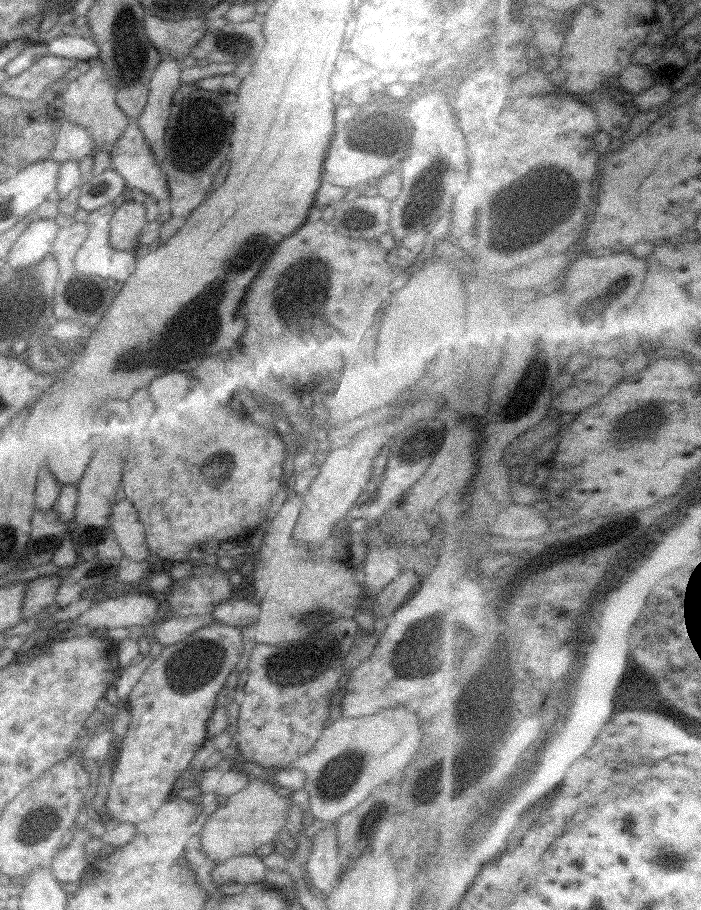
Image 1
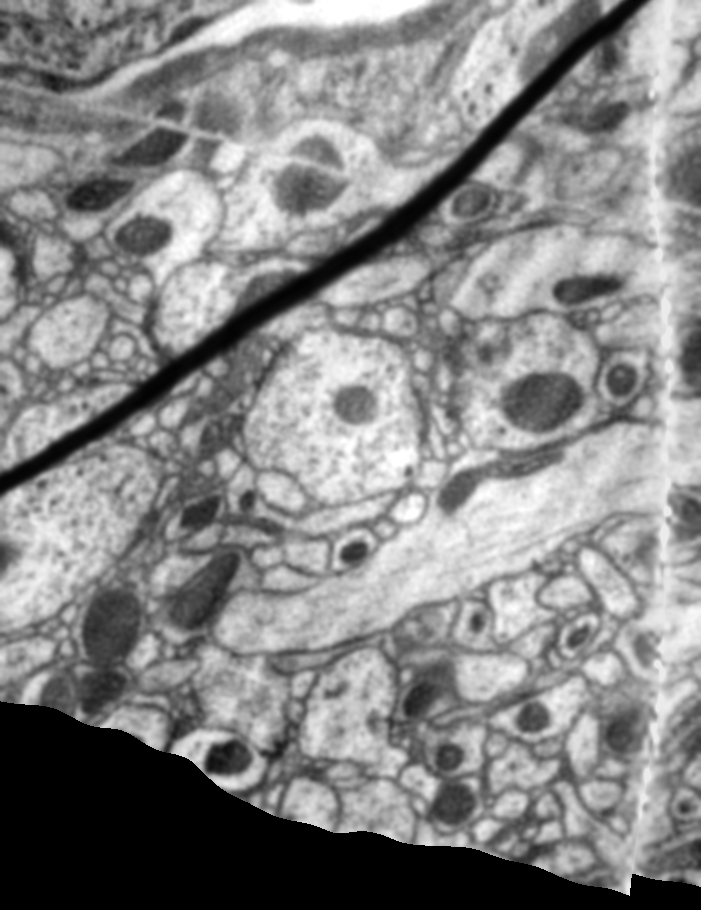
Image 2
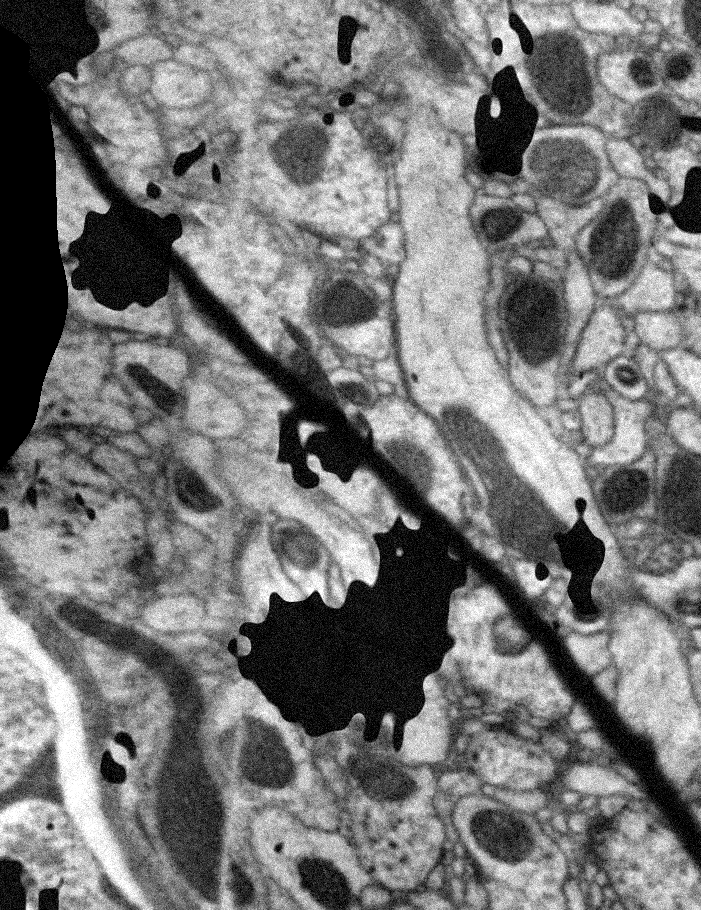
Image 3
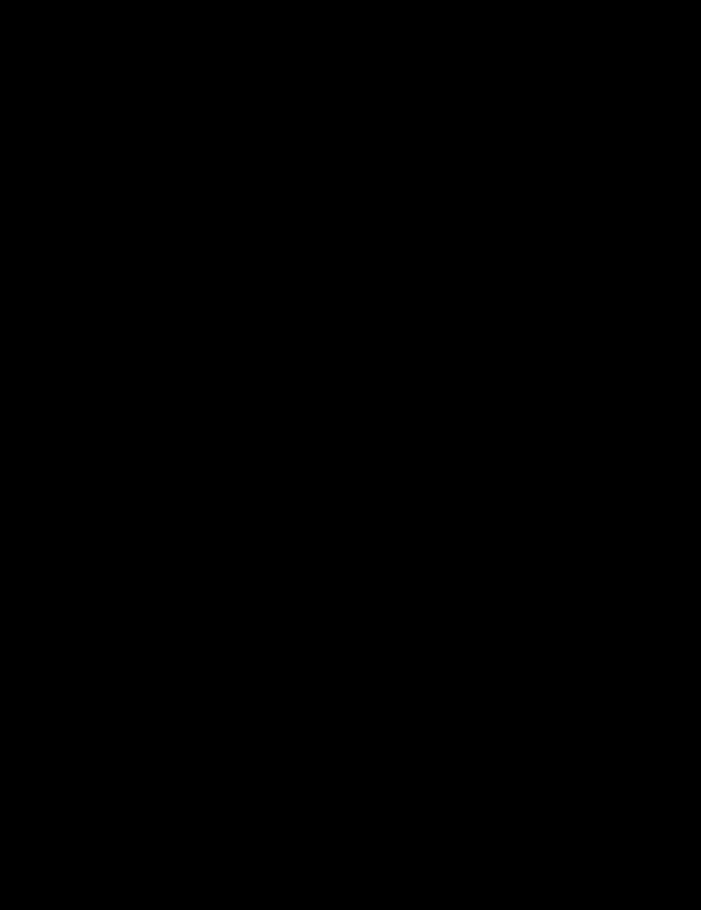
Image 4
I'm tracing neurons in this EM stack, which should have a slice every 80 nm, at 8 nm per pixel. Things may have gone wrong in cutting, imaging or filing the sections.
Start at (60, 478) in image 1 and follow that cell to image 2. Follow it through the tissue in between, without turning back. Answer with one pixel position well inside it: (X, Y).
(311, 557)

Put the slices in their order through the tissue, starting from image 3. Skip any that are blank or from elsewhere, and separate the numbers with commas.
3, 1, 2

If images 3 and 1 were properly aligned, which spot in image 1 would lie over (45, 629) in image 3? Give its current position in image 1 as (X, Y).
(650, 544)

